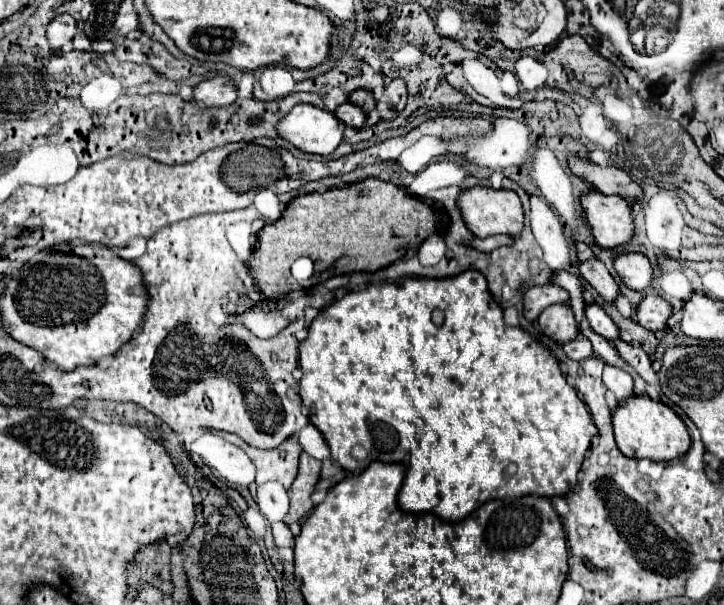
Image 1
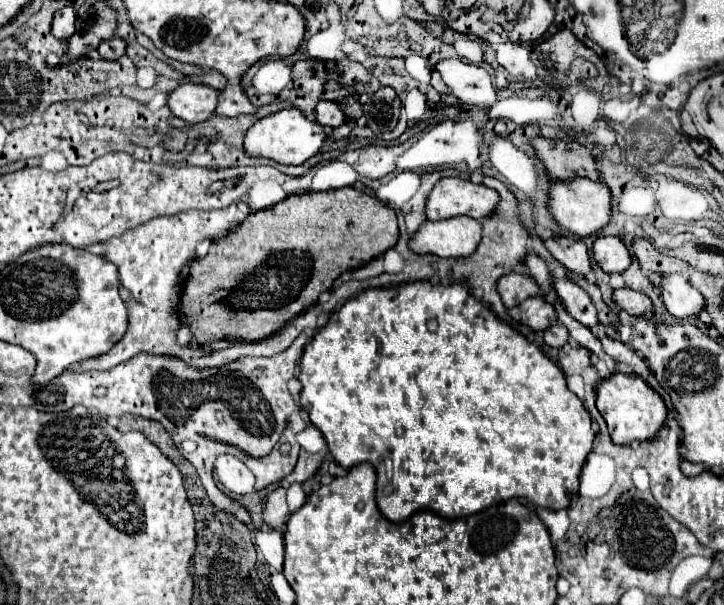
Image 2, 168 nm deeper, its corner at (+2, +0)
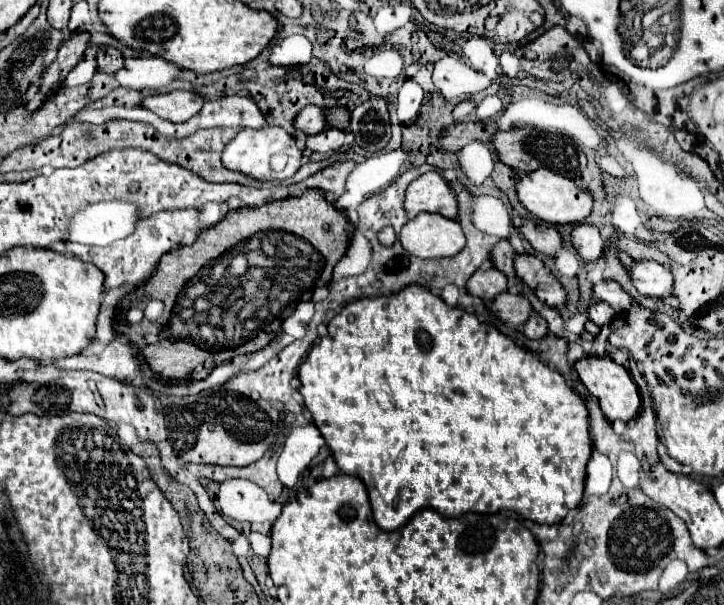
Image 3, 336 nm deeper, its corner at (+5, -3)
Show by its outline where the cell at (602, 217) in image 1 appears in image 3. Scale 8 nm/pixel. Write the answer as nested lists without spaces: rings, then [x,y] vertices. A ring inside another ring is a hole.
[[[547,168],[535,170],[531,174],[525,174],[519,178],[517,182],[517,194],[521,204],[539,220],[543,220],[545,224],[581,224],[585,222],[585,218],[591,214],[593,210],[593,196],[583,190],[581,186],[577,186],[577,182],[555,174]]]

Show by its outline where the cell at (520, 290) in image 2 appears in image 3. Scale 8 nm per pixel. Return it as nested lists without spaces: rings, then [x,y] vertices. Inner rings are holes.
[[[491,268],[491,272],[479,270],[467,282],[467,290],[471,294],[479,296],[483,302],[491,304],[497,294],[501,294],[501,292],[507,290],[507,278],[499,270],[495,270],[495,268]]]

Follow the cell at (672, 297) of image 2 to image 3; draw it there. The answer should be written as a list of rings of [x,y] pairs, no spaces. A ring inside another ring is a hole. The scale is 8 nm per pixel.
[[[639,260],[629,272],[635,288],[645,296],[669,298],[673,296],[673,274],[659,262]]]

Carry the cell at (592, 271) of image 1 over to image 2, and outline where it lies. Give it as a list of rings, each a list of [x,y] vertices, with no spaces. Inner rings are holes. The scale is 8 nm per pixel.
[[[554,235],[554,237],[546,239],[544,245],[552,253],[552,257],[556,261],[560,261],[566,269],[570,269],[578,275],[584,275],[592,269],[590,267],[590,253],[582,241],[576,241],[572,237]]]

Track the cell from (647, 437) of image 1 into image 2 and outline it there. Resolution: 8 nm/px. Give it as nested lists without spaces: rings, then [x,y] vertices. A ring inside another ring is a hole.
[[[612,373],[598,383],[596,407],[608,423],[612,441],[618,445],[626,445],[630,441],[646,441],[648,437],[654,437],[660,431],[660,425],[664,425],[666,417],[666,405],[662,397],[652,387],[648,387],[642,377],[626,373]]]

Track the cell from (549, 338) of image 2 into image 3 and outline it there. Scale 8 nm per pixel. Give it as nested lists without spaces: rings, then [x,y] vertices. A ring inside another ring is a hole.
[[[537,312],[527,320],[527,324],[523,326],[523,334],[531,340],[543,340],[549,332],[549,326],[547,326],[547,320],[541,318]]]

